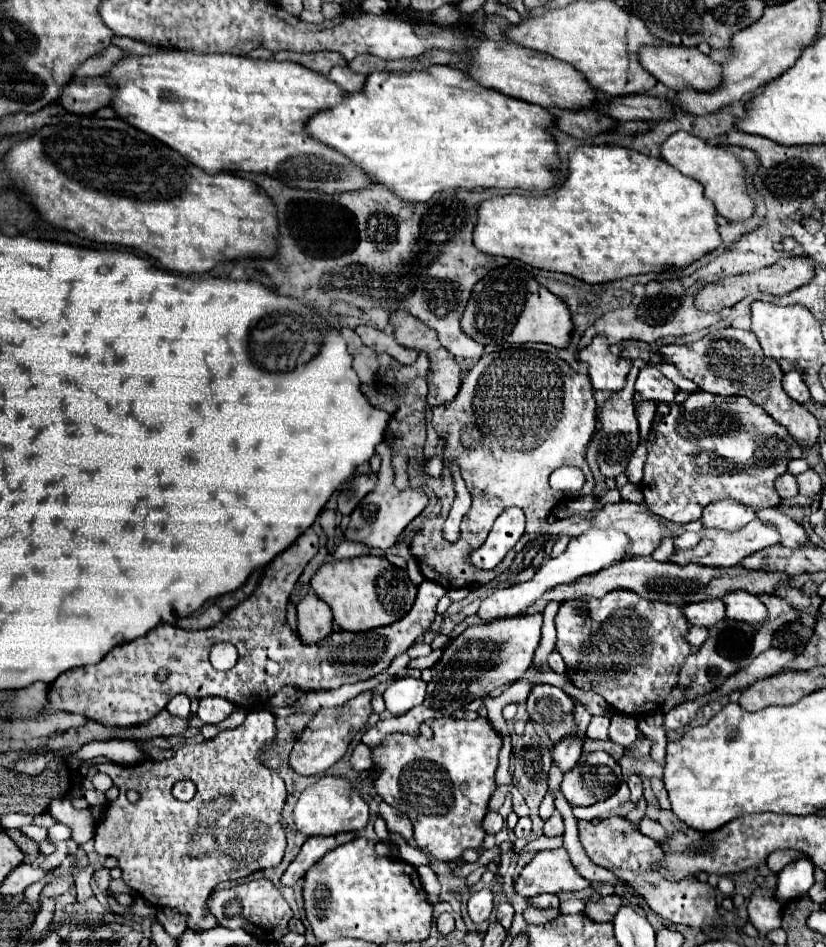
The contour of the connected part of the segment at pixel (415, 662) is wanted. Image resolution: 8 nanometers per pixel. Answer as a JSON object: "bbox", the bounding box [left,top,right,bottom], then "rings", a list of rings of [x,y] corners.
{"bbox":[410,651,442,669],"rings":[[[432,651],[428,657],[418,657],[418,659],[412,659],[410,661],[410,667],[414,667],[414,669],[430,669],[438,659],[440,659],[440,655],[442,655],[442,651]]]}

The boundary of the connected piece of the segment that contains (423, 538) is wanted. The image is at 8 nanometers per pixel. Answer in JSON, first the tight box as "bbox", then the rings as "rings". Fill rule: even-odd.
{"bbox":[410,347,596,589],"rings":[[[520,347],[486,353],[464,377],[454,401],[432,409],[432,425],[444,439],[444,471],[440,483],[454,485],[450,463],[456,461],[472,495],[472,507],[464,515],[460,539],[450,543],[442,537],[442,523],[448,517],[454,493],[450,491],[450,495],[440,497],[442,515],[426,523],[410,545],[424,577],[434,581],[434,577],[428,577],[430,567],[436,579],[446,585],[444,589],[464,589],[470,585],[486,585],[508,571],[516,554],[530,541],[538,541],[544,535],[548,525],[546,517],[552,509],[572,499],[572,495],[554,491],[548,485],[548,477],[554,469],[562,465],[580,467],[586,475],[586,483],[582,493],[574,497],[592,495],[594,477],[586,463],[586,447],[596,433],[596,423],[596,399],[588,375],[576,373],[556,353]],[[508,507],[520,507],[524,511],[526,531],[496,569],[478,569],[468,563],[466,549],[478,549],[486,541],[496,517]]]}

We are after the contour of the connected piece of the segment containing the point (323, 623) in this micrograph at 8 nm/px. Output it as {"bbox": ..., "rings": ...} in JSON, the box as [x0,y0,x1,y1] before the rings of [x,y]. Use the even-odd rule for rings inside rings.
{"bbox":[298,593,334,643],"rings":[[[308,593],[298,603],[298,635],[304,643],[320,643],[334,631],[334,619],[330,607],[318,599],[314,593]]]}

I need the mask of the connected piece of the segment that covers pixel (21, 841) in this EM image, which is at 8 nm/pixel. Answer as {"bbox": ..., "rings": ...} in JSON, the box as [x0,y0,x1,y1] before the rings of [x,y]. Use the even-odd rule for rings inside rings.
{"bbox":[6,829,38,863],"rings":[[[8,829],[6,833],[8,833],[8,837],[22,849],[22,853],[26,855],[24,861],[26,861],[26,863],[32,863],[32,861],[36,859],[36,855],[38,855],[38,845],[36,845],[34,841],[30,841],[20,829]]]}

